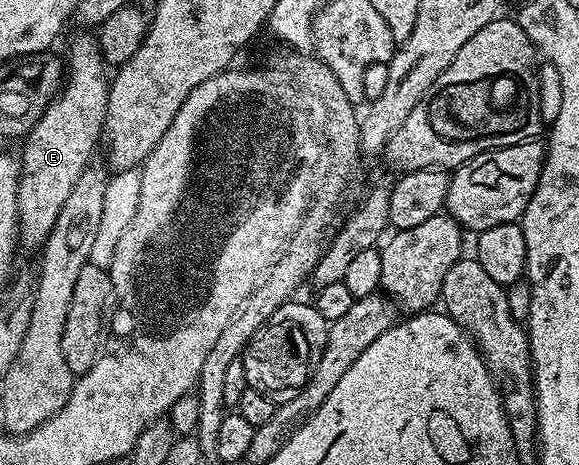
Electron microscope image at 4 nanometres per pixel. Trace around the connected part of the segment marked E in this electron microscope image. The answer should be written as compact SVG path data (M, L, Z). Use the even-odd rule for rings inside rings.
M96 36L77 37L69 45L69 61L67 57L67 76L60 93L45 108L39 123L24 138L25 150L19 153L21 162L21 178L19 179L19 241L22 246L36 250L44 245L51 235L51 227L55 227L55 219L59 219L59 211L63 211L63 203L67 203L67 195L71 195L79 175L83 175L85 166L94 160L93 152L98 152L99 142L105 132L105 116L109 102L110 78L105 77L107 66L101 56Z

